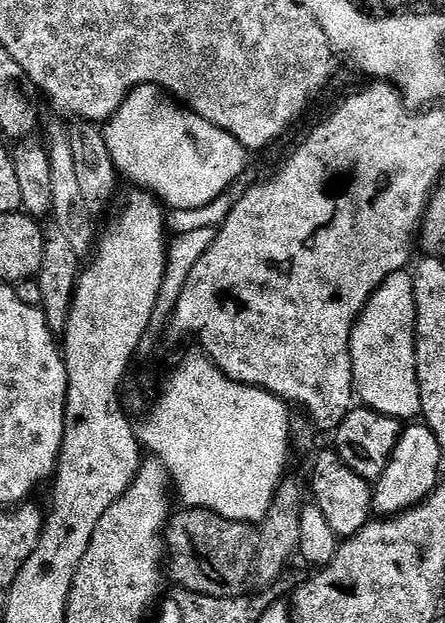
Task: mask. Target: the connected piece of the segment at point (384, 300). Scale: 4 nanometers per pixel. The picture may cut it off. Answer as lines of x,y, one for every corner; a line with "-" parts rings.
398,270
373,292
351,333
353,388
356,399
366,409
400,420
415,420
422,415
415,351
416,324
415,276
407,270

